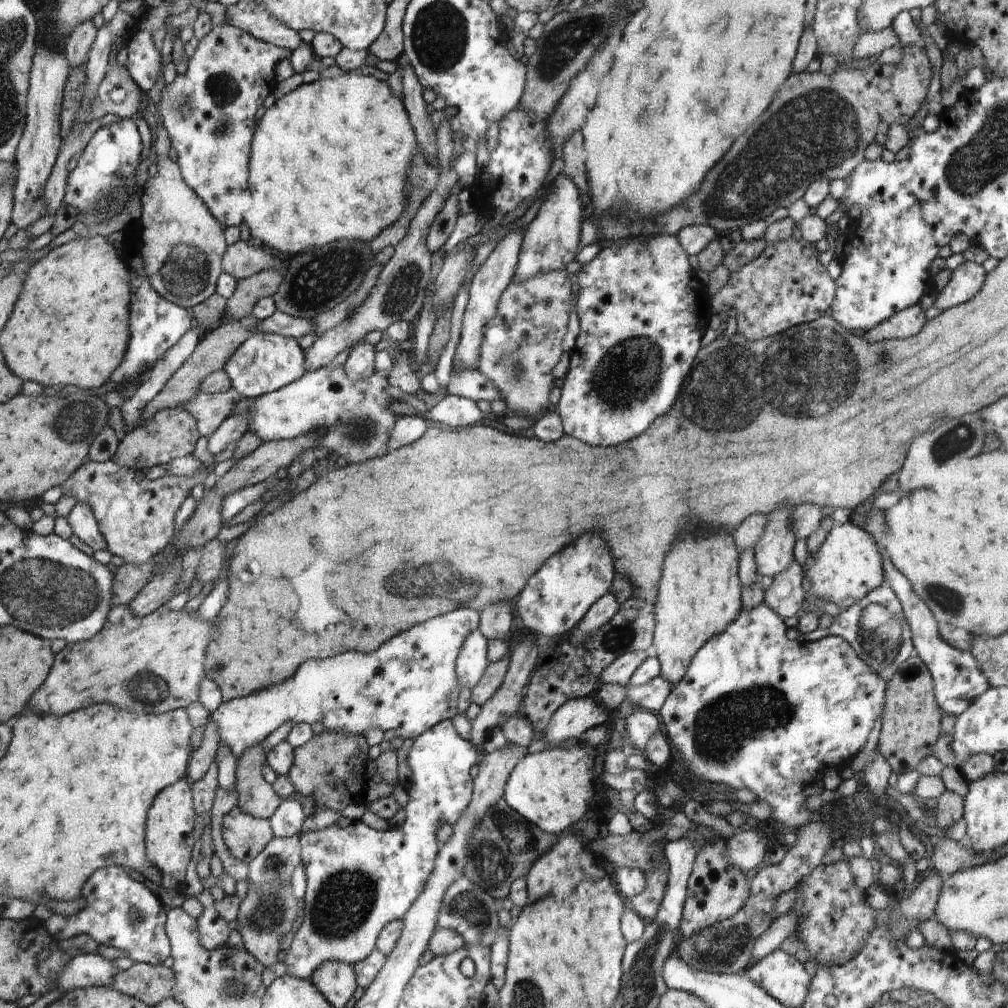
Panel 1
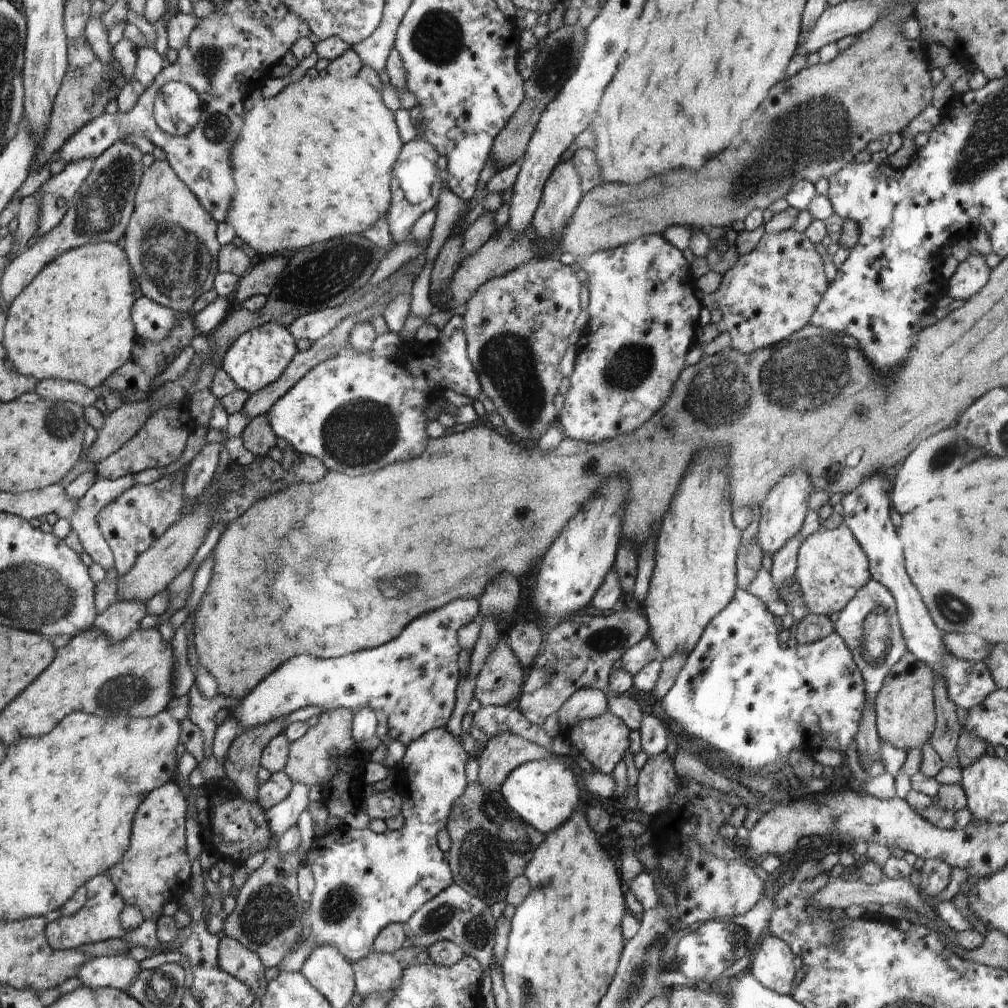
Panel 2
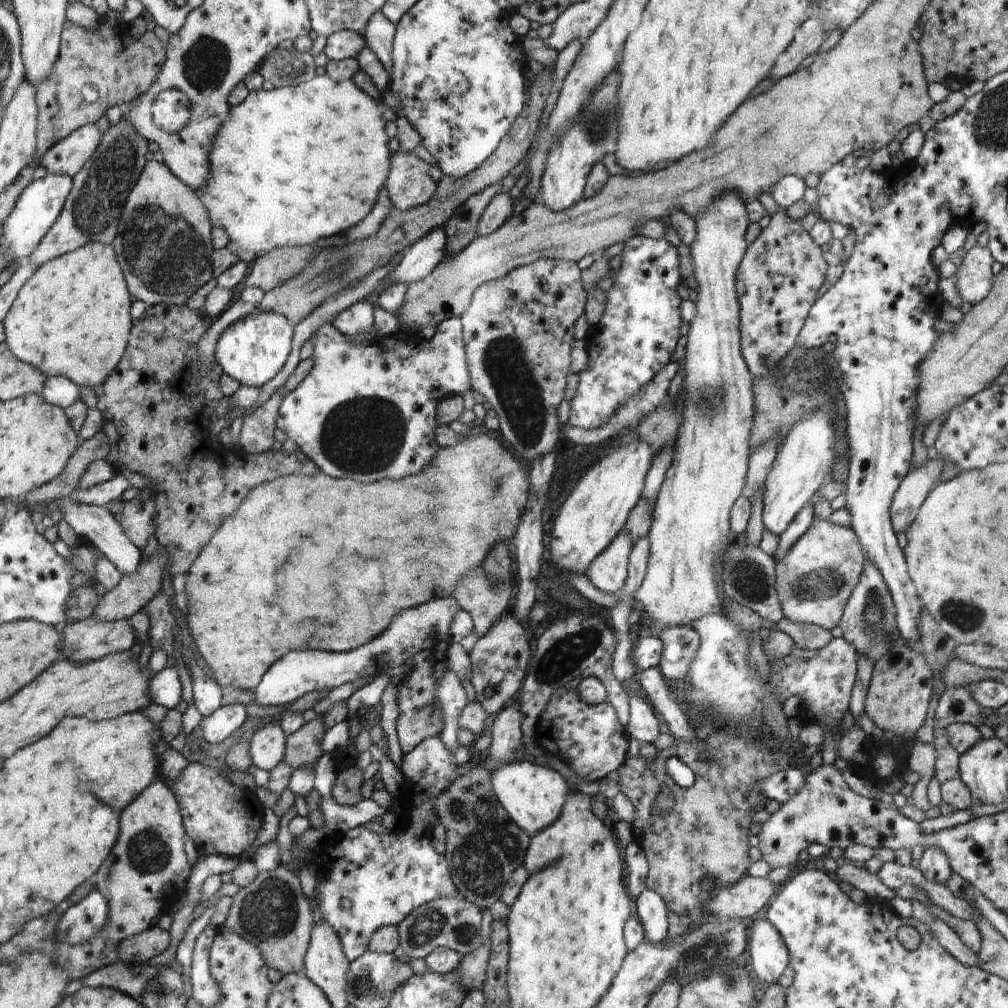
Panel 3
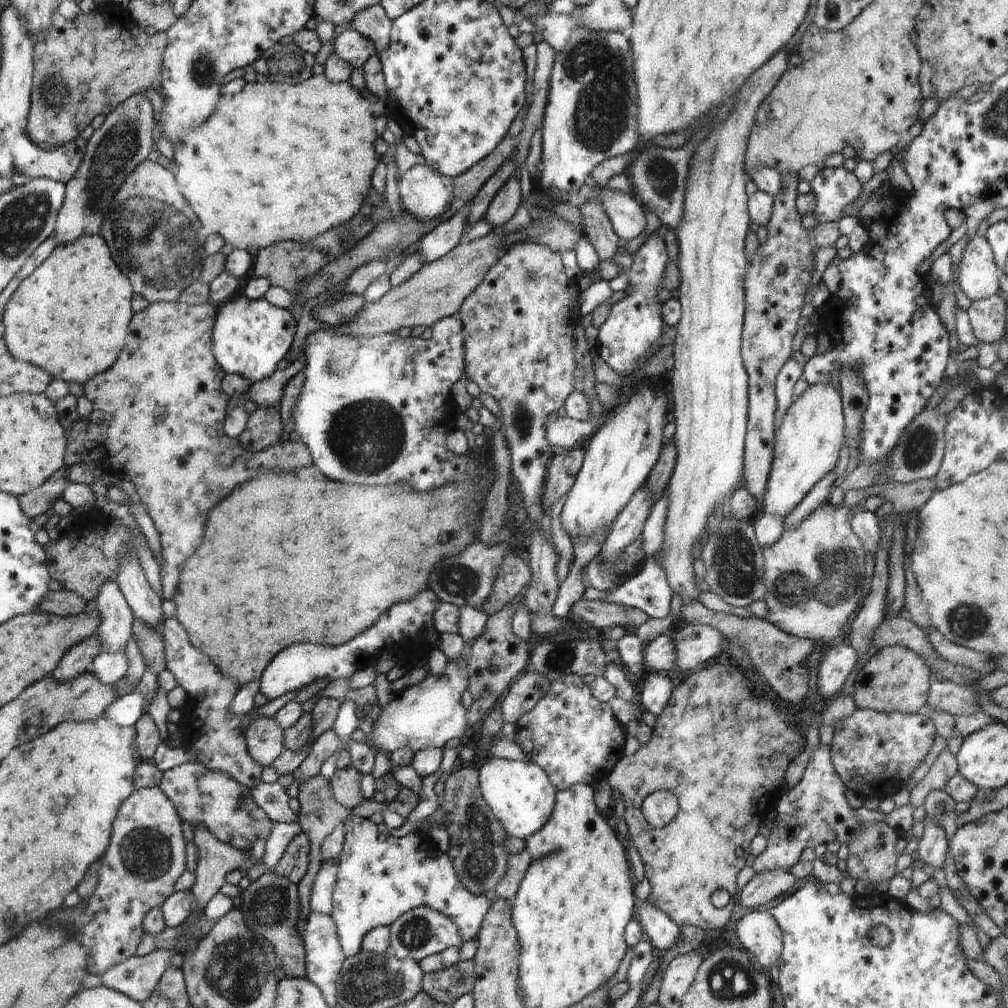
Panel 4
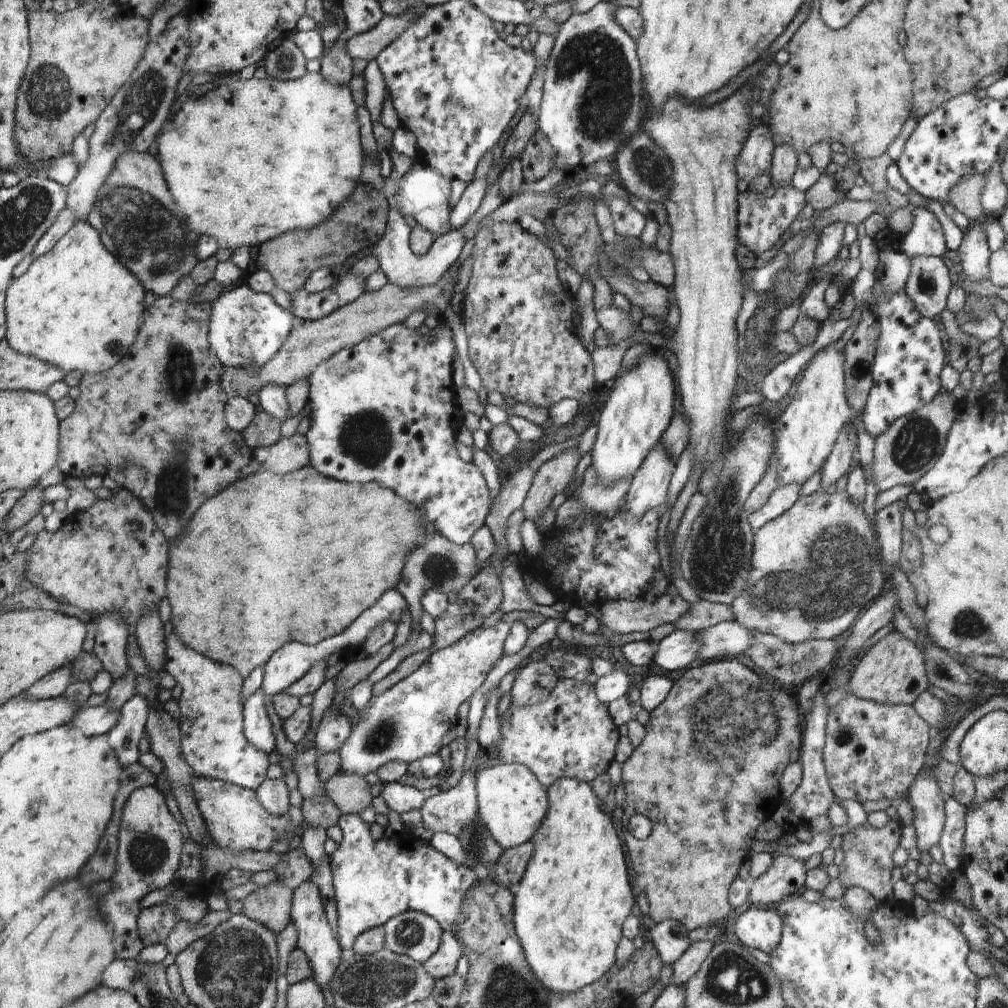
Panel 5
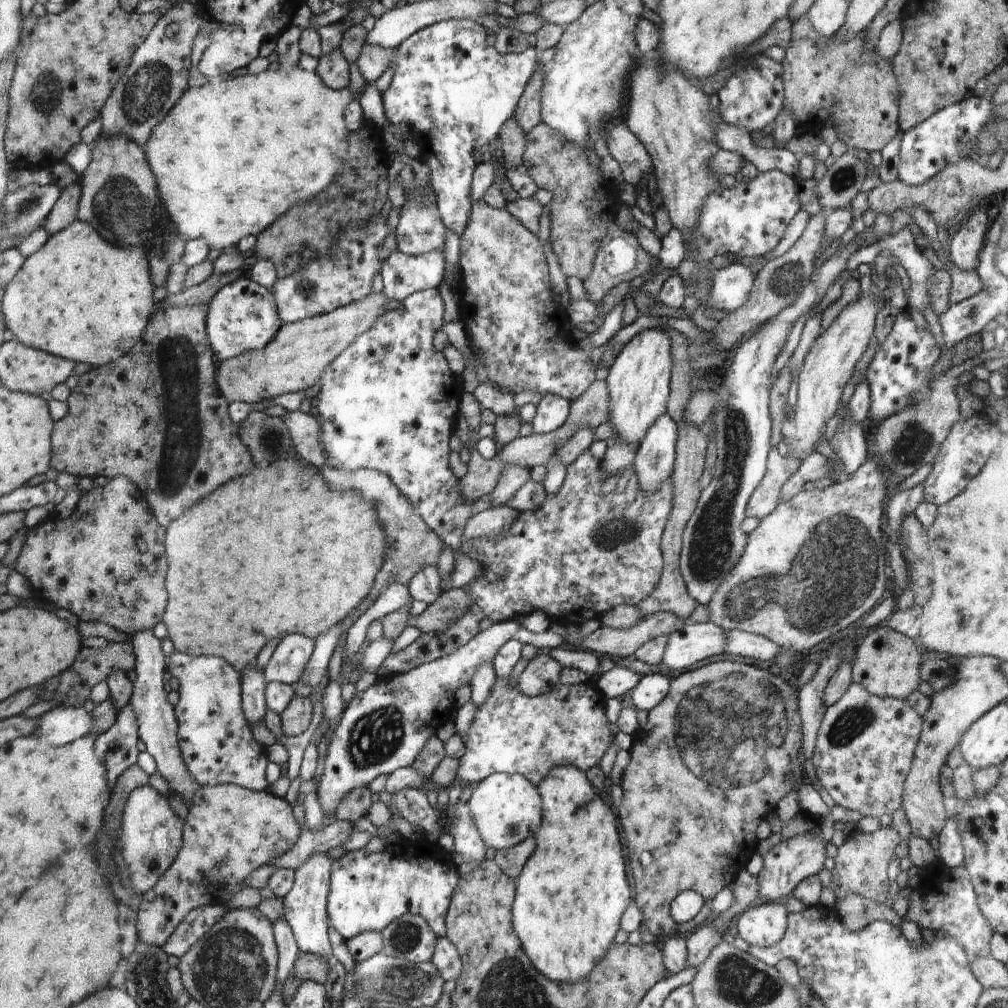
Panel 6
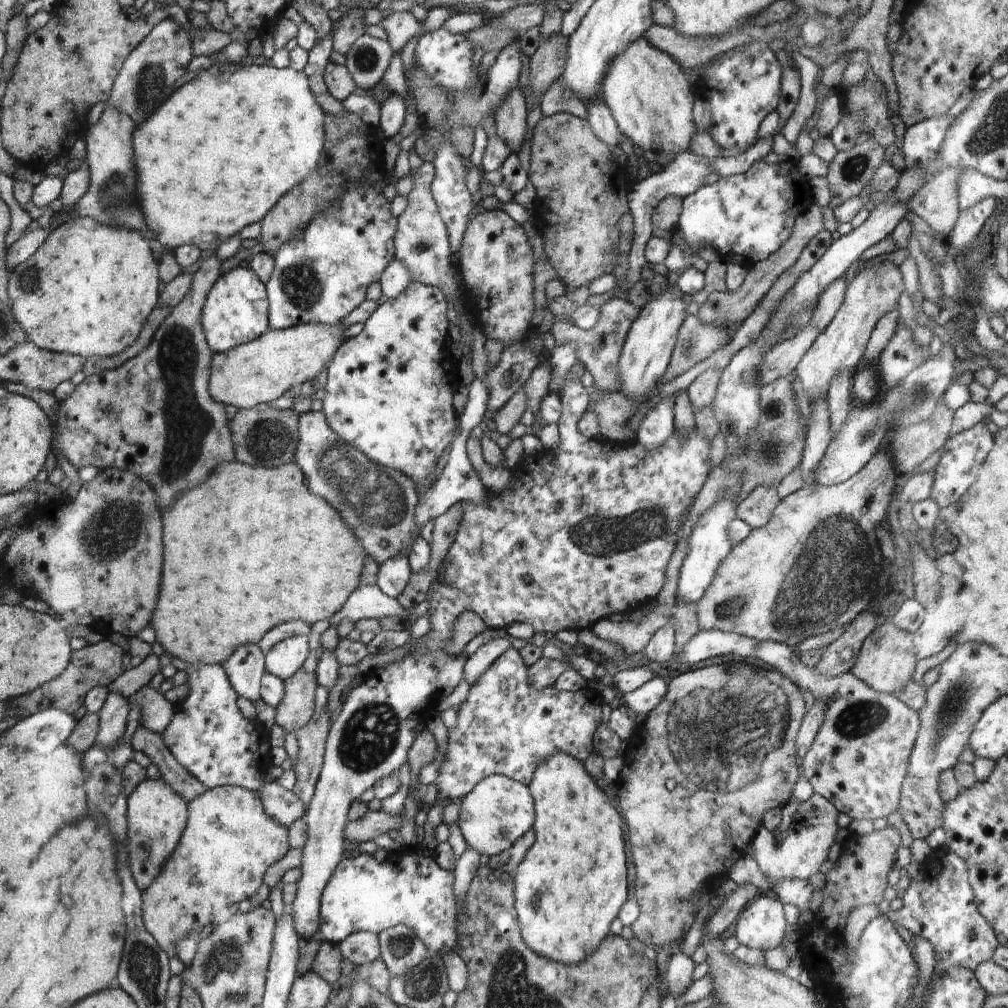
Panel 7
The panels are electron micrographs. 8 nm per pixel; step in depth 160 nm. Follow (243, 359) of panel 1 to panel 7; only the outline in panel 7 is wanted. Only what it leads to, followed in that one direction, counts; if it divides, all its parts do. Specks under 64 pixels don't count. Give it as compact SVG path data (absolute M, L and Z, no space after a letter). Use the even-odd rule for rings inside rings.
M234 267L217 280L205 300L202 326L214 353L230 351L238 345L260 338L270 329L268 292L250 267Z

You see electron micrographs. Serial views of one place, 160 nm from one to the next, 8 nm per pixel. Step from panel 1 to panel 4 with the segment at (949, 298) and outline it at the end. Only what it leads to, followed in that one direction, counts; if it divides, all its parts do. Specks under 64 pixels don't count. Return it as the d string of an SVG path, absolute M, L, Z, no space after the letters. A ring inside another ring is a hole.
M986 236L971 237L958 264L957 282L972 301L992 298L1001 293L1000 271L993 259L993 250Z

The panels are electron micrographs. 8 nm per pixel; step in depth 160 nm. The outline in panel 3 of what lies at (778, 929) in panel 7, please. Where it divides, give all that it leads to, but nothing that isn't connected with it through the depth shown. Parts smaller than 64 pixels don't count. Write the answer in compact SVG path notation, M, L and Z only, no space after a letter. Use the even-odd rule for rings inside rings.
M766 917L752 920L749 932L748 969L764 982L778 983L780 974L789 965L789 952L782 935Z

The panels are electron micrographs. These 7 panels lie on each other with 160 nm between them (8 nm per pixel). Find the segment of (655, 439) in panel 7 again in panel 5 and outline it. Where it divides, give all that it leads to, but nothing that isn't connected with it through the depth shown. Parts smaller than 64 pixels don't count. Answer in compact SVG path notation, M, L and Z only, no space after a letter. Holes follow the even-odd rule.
M658 443L645 460L645 464L633 476L625 497L626 512L636 520L656 507L668 504L668 484L672 479L675 464Z

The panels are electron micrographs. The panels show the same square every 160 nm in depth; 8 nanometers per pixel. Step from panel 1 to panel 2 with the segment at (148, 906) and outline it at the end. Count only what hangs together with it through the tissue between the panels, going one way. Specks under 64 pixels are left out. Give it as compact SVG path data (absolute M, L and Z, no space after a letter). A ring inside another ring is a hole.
M107 874L93 876L84 885L87 888L87 901L83 907L72 916L62 915L59 920L47 923L44 929L48 944L54 950L77 949L82 945L110 939L130 941L136 946L142 945L144 948L154 948L158 943L162 943L158 940L156 921L147 920L140 924L136 930L126 930L122 926L120 913L125 904L124 898Z

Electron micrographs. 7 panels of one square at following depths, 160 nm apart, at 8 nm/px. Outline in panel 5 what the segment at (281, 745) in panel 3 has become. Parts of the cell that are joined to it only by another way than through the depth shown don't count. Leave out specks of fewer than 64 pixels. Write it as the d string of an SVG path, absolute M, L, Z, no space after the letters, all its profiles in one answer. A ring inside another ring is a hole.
M260 689L246 698L245 736L254 748L269 755L270 752L276 751L276 736L267 714L264 697L265 694Z

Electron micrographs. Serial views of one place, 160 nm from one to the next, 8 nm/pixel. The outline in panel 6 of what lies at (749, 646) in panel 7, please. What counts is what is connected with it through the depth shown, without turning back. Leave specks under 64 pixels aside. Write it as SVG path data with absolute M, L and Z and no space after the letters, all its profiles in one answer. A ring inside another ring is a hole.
M711 623L685 624L668 636L662 663L673 670L686 670L697 662L726 651L726 631Z

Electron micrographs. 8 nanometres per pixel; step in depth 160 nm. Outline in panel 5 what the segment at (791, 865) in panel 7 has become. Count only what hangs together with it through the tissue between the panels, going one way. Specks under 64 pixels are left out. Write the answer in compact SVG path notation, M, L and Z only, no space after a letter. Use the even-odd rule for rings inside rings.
M796 855L776 856L765 874L749 881L748 902L760 906L778 904L785 896L800 892L807 874L804 864Z

